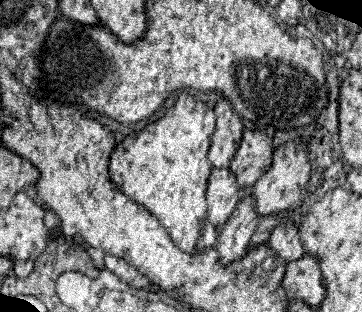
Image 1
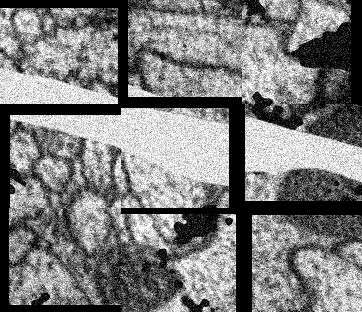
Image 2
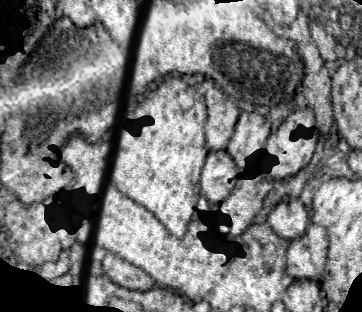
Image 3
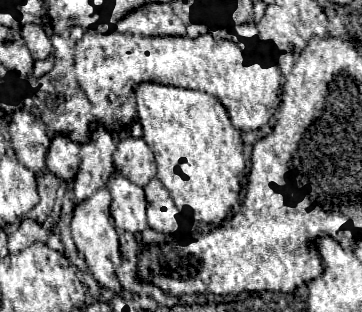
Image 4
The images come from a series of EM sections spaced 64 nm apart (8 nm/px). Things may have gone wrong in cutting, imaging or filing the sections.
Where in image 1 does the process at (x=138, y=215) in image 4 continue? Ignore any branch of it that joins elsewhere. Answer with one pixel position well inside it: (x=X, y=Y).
(x=251, y=161)

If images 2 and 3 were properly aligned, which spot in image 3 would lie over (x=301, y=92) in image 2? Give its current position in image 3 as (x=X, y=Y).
(x=74, y=139)

